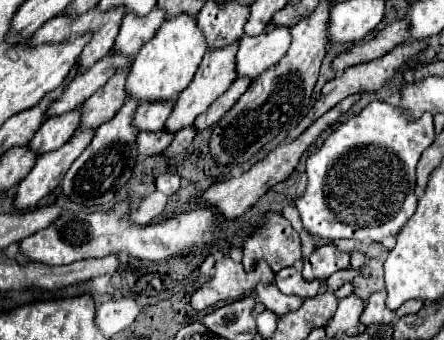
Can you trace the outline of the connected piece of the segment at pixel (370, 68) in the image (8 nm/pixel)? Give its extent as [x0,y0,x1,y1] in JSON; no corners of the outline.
[313,40,425,116]

